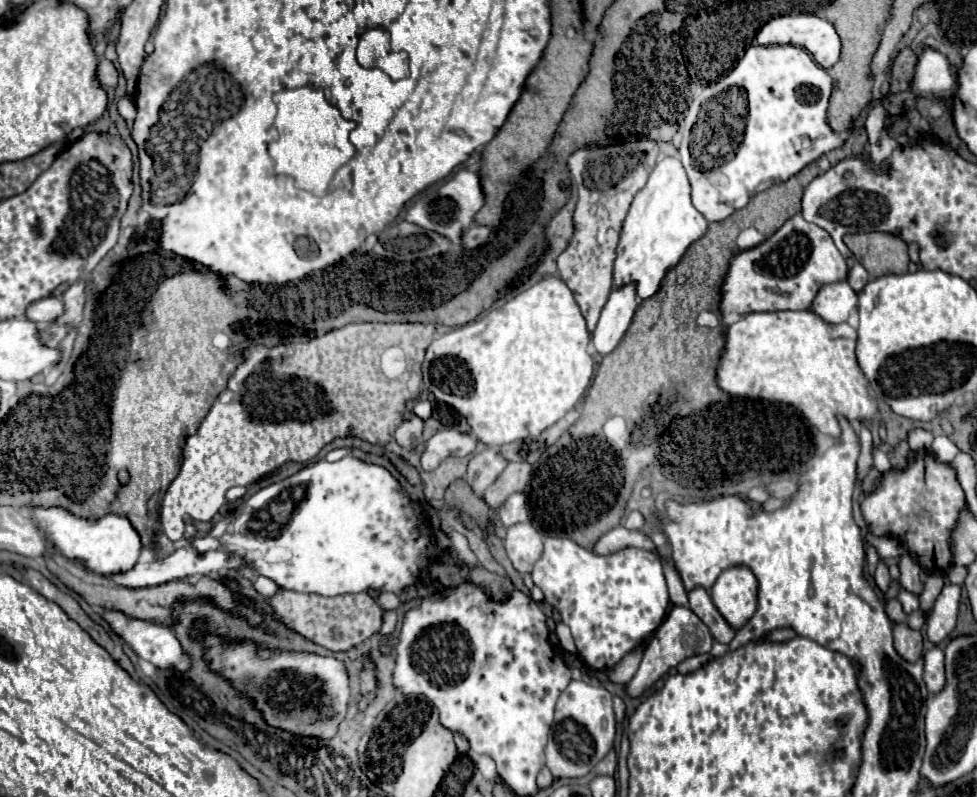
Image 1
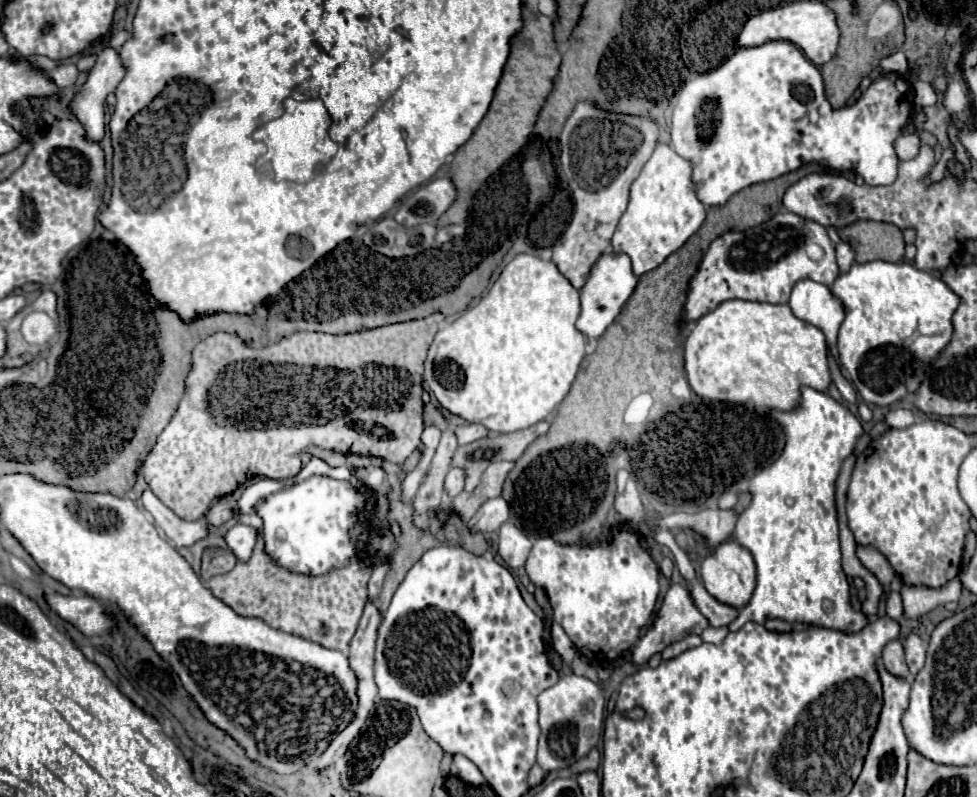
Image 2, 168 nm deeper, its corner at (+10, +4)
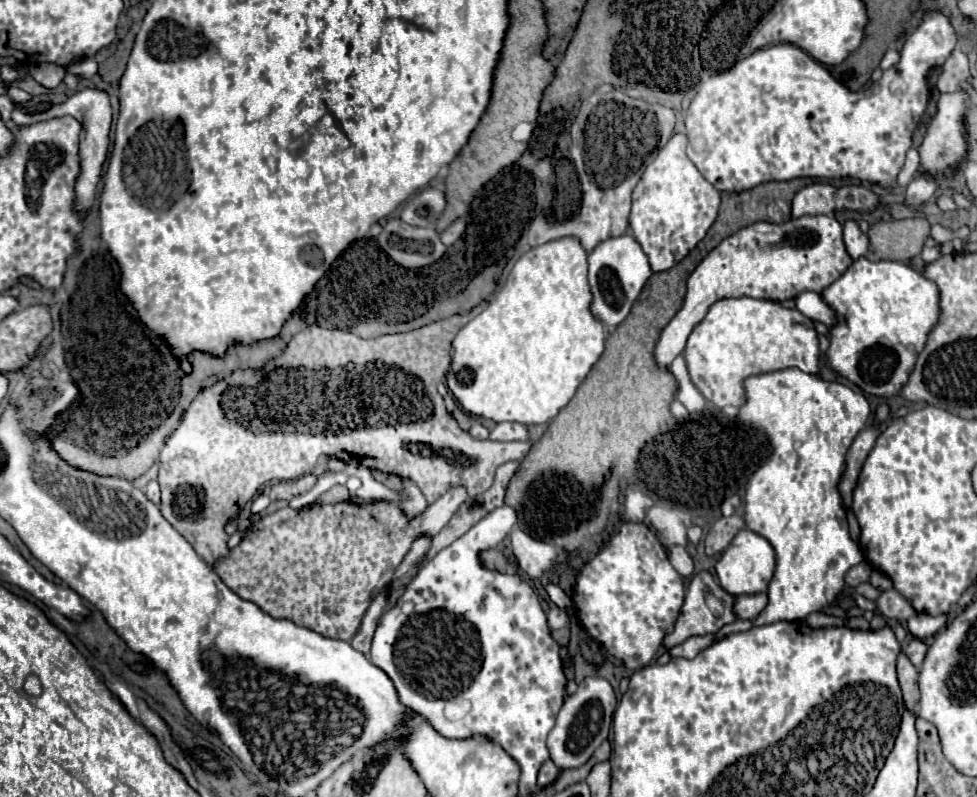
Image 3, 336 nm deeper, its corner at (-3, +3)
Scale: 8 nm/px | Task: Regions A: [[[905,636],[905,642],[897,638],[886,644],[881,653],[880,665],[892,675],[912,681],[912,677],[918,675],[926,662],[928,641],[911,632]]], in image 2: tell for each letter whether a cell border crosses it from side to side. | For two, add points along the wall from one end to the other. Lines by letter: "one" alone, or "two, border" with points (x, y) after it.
A: two, border (903, 642), (904, 660), (912, 676)

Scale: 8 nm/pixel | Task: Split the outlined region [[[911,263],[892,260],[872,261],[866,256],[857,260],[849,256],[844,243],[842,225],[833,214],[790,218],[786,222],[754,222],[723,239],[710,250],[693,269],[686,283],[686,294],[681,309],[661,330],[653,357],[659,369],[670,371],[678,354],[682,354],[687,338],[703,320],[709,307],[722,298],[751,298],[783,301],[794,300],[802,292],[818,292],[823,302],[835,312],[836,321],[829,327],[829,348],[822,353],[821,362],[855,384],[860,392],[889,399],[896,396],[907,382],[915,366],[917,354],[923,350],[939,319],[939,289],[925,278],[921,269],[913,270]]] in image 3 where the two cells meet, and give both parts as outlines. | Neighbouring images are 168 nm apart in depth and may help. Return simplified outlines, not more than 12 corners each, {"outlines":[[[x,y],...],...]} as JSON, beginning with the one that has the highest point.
{"outlines":[[[833,214],[760,221],[710,250],[661,330],[670,371],[718,300],[820,293],[853,262]],[[860,256],[820,292],[821,362],[898,395],[939,319],[921,269]]]}

